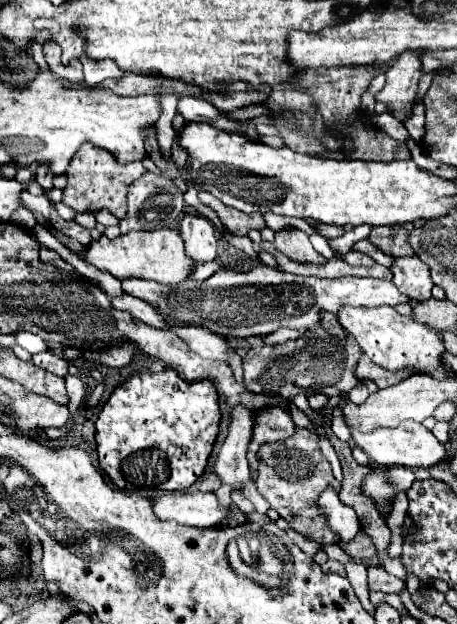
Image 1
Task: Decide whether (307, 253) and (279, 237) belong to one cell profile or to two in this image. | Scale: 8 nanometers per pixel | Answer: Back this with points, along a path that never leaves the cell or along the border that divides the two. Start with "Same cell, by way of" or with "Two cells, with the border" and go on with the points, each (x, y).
Same cell, by way of (293, 244)

